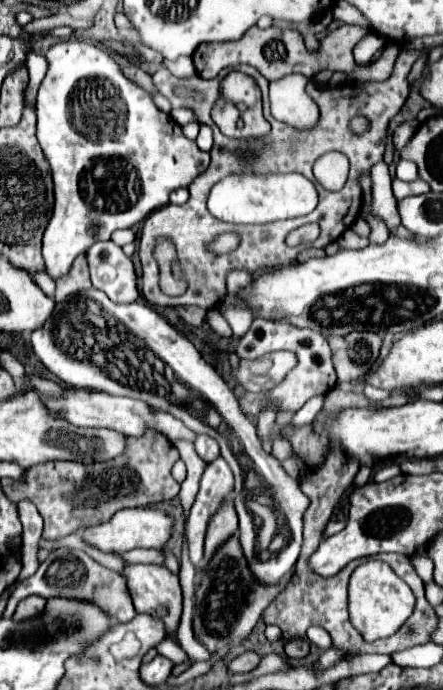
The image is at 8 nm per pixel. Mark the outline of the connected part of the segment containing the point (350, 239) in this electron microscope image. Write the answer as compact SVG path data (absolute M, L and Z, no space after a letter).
M348 229L342 237L338 237L338 245L344 250L363 249L368 246L368 243L370 243L368 239L364 239L364 237L356 235L352 229Z

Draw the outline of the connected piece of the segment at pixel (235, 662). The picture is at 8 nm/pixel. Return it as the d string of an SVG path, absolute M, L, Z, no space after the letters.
M246 651L230 661L230 673L248 673L260 663L260 655L254 651Z

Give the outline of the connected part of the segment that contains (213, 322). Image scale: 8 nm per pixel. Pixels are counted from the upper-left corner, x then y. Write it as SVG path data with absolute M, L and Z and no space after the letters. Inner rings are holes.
M210 309L208 315L206 315L206 321L208 321L210 329L216 335L220 335L220 337L232 337L232 329L230 329L230 325L226 323L226 319L222 317L222 313L218 309Z

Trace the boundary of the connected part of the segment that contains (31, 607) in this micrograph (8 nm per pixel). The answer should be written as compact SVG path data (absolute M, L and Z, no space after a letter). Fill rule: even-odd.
M34 595L34 597L26 597L26 599L22 599L22 601L18 603L16 613L14 613L14 619L16 619L16 617L18 617L18 619L32 617L32 615L40 613L40 611L44 609L44 605L46 605L46 599L38 597L38 595Z

